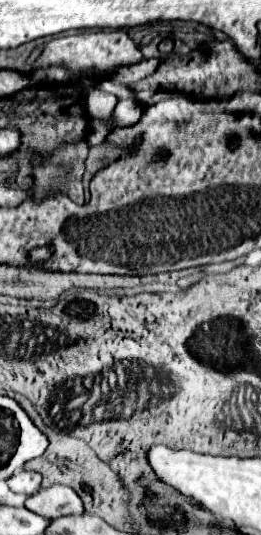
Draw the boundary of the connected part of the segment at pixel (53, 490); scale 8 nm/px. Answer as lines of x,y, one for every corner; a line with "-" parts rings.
52,485
40,489
36,495
26,499
26,507
46,519
58,519
66,515
82,515
82,499
66,485

